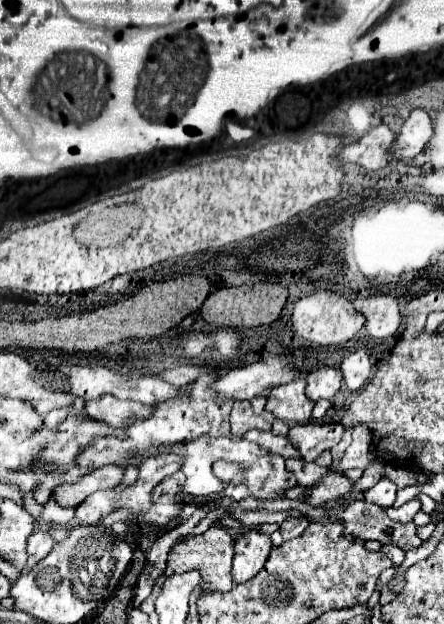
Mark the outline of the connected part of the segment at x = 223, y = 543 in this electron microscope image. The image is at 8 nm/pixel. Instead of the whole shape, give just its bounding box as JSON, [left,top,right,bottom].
[163,523,233,591]

